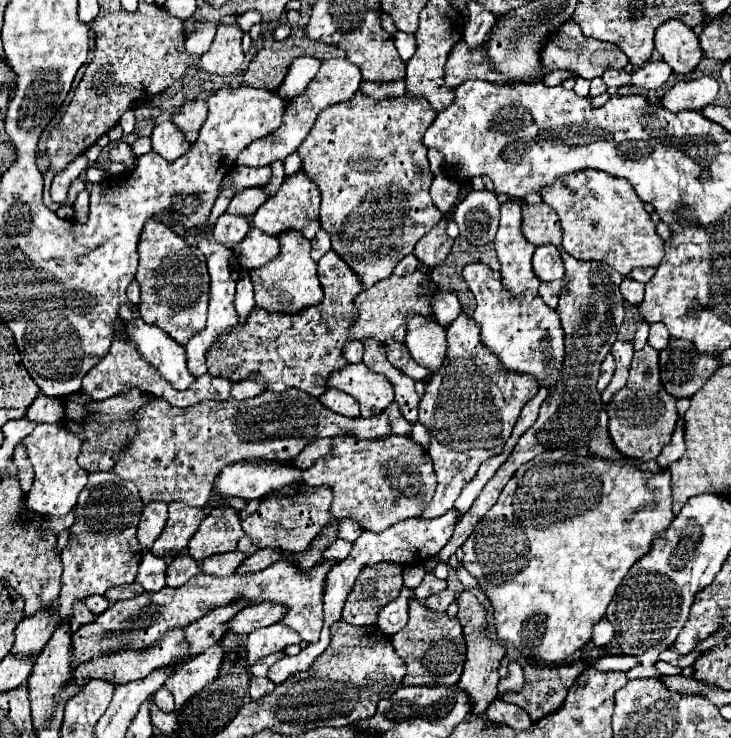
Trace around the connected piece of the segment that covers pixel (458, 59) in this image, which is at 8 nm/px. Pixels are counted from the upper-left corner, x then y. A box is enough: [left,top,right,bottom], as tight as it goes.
[446,40,508,88]

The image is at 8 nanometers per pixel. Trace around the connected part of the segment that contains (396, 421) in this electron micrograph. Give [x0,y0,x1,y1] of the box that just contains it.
[384,402,412,436]

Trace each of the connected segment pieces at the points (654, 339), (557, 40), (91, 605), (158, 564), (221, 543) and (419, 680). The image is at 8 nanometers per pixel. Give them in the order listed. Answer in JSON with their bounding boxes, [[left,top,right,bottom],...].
[[648,324,670,350],[540,20,628,80],[84,596,110,614],[136,552,166,592],[188,506,244,564],[390,600,466,686]]

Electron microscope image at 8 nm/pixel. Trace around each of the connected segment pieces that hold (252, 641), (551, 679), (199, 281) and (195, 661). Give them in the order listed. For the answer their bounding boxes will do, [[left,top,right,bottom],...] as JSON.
[[246,622,302,666],[502,660,586,722],[136,218,210,344],[166,644,224,710]]

